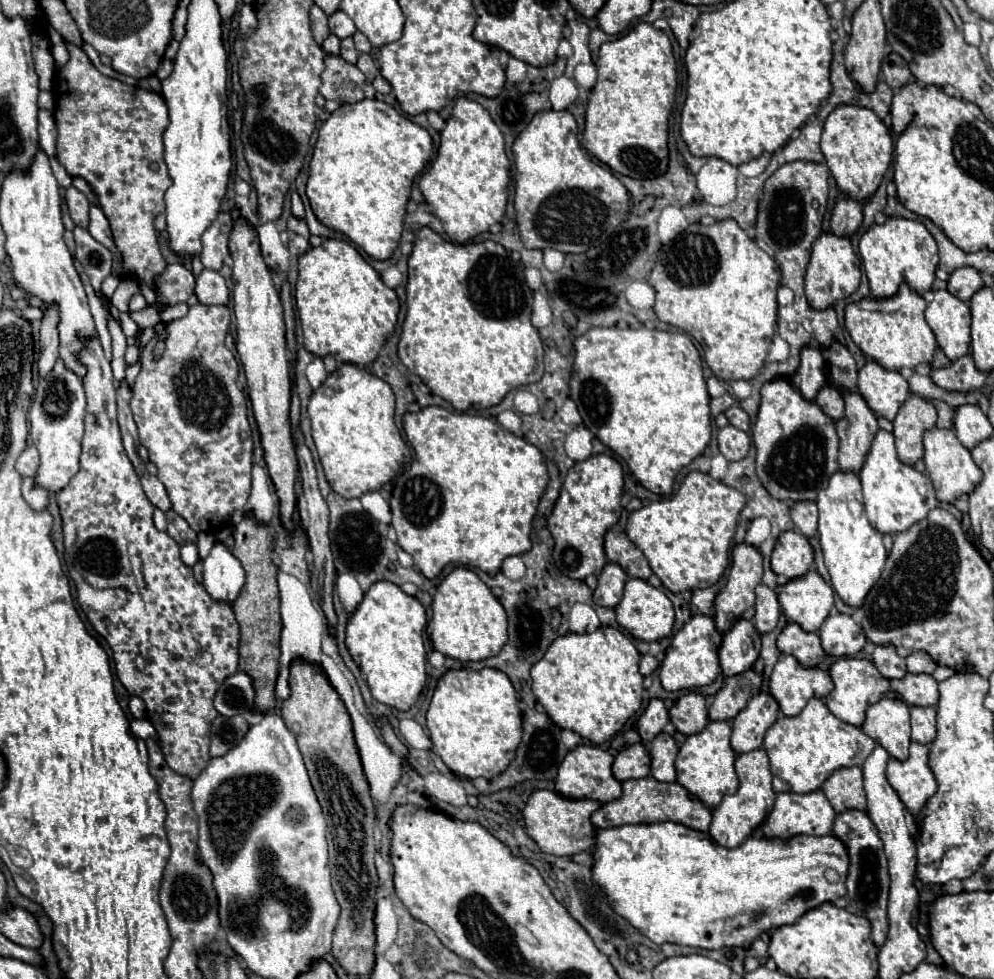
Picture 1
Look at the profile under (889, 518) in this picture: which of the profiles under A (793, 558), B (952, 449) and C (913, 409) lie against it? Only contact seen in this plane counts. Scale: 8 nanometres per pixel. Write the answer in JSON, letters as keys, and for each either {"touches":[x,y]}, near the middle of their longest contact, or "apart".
{"A":"apart","B":{"touches":[934,489]},"C":{"touches":[898,454]}}

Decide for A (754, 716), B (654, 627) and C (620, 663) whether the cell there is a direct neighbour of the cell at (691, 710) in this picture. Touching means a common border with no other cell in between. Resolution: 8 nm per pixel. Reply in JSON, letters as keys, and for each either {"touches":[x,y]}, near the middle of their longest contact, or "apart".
{"A":"apart","B":"apart","C":"apart"}

